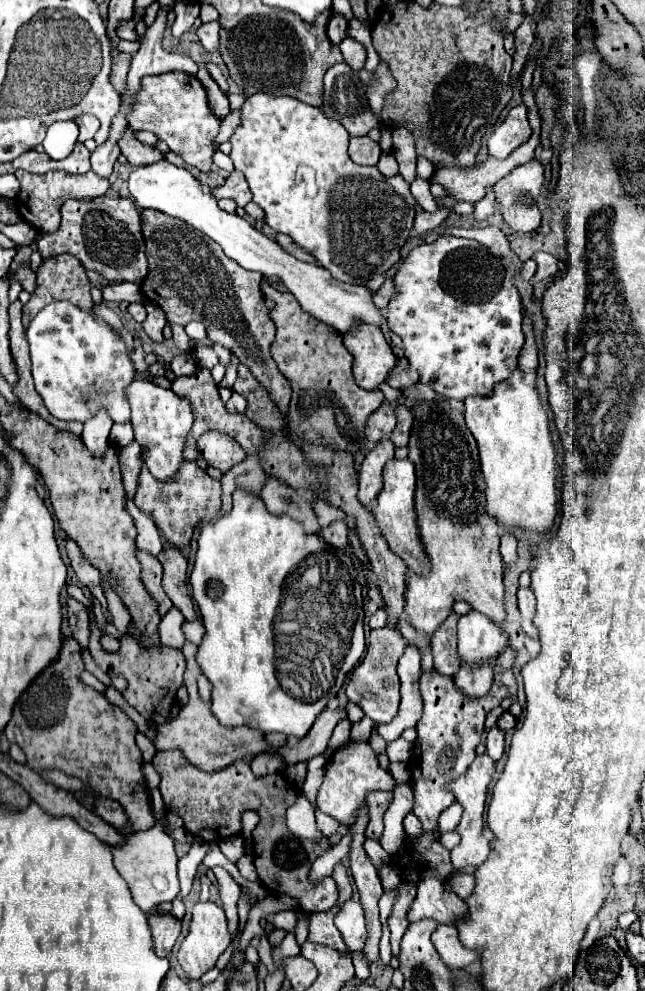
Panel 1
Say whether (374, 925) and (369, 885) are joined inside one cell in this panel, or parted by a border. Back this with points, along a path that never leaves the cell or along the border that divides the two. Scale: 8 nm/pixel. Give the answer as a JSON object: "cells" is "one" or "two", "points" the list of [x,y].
{"cells":"one","points":[[370,905]]}

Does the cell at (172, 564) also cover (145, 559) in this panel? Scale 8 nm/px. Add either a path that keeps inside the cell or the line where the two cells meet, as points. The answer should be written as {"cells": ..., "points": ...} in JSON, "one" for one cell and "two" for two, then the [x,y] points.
{"cells":"two","points":[[157,557],[159,559],[159,562],[161,563],[161,566],[163,567],[162,587],[163,590],[167,593],[167,596],[171,599],[173,607]]}

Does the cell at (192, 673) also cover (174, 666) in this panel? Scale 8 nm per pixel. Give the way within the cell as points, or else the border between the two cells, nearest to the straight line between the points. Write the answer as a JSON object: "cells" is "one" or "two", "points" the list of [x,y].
{"cells":"two","points":[[181,650],[186,660],[184,684]]}

